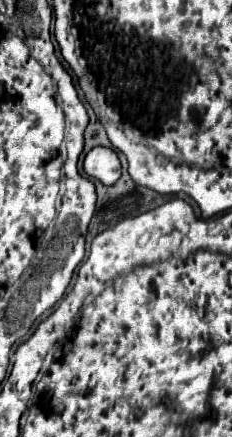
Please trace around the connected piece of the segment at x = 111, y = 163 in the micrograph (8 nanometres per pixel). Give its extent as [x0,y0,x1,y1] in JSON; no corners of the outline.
[83,147,121,185]

